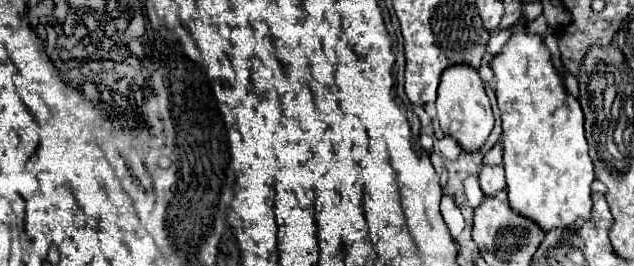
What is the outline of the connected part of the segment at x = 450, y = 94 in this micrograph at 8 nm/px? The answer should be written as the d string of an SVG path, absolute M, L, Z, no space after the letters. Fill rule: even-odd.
M450 66L444 70L438 86L438 122L446 136L452 136L460 148L468 154L476 154L482 150L484 142L488 140L492 128L494 128L494 116L490 108L490 100L484 92L484 82L480 80L478 71L468 66Z

